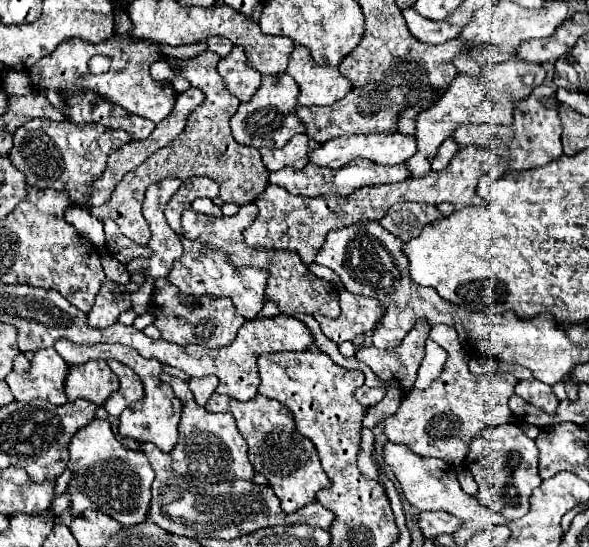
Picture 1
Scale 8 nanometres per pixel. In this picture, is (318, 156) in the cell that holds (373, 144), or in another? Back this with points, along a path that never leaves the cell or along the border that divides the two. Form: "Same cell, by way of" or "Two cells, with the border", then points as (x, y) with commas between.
Same cell, by way of (346, 151)

